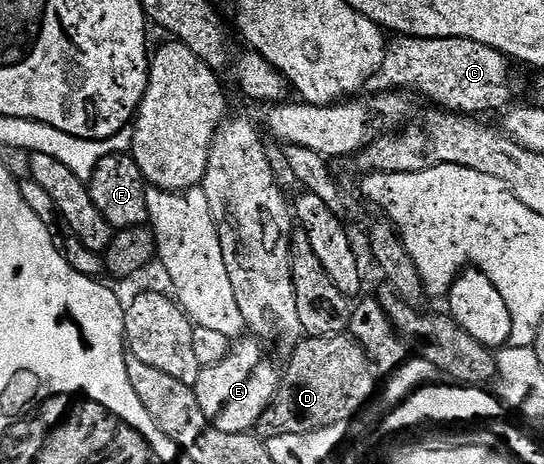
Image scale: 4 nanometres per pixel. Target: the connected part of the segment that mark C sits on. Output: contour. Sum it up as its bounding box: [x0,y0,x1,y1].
[368,37,514,115]

